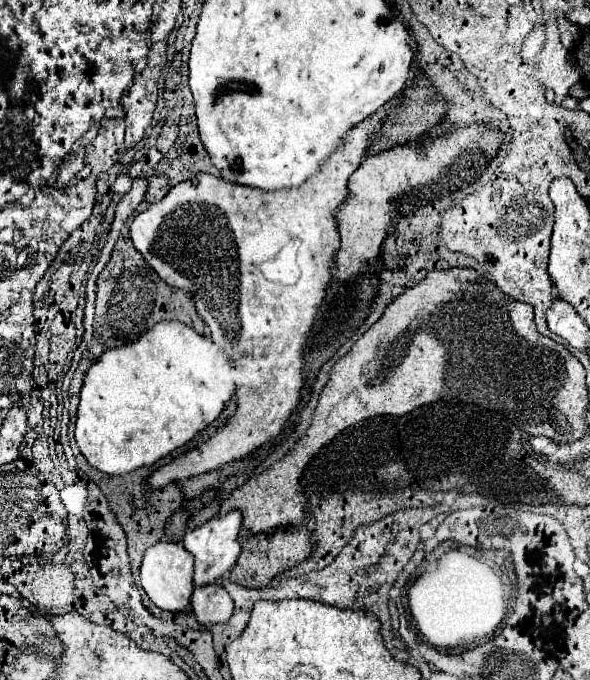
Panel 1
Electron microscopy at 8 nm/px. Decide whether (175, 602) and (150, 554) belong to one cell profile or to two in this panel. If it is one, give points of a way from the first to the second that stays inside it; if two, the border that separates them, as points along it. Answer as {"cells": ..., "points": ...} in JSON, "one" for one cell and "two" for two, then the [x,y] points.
{"cells":"one","points":[[168,596]]}

